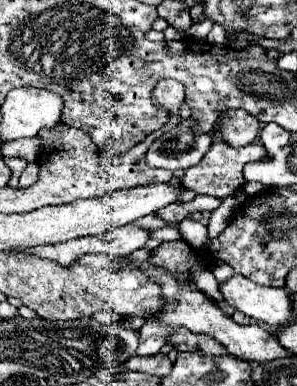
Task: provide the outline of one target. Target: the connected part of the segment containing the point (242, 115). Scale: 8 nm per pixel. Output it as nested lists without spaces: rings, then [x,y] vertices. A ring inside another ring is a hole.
[[[227,110],[221,114],[219,136],[233,148],[251,144],[261,130],[261,124],[255,116],[245,110]]]

